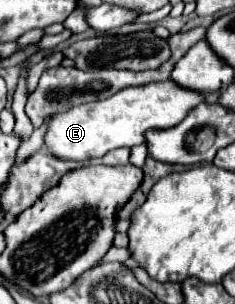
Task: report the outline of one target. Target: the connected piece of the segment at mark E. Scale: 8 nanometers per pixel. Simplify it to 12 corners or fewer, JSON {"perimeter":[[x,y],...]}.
{"perimeter":[[175,82],[117,94],[47,118],[45,148],[85,162],[143,144],[203,96]]}

